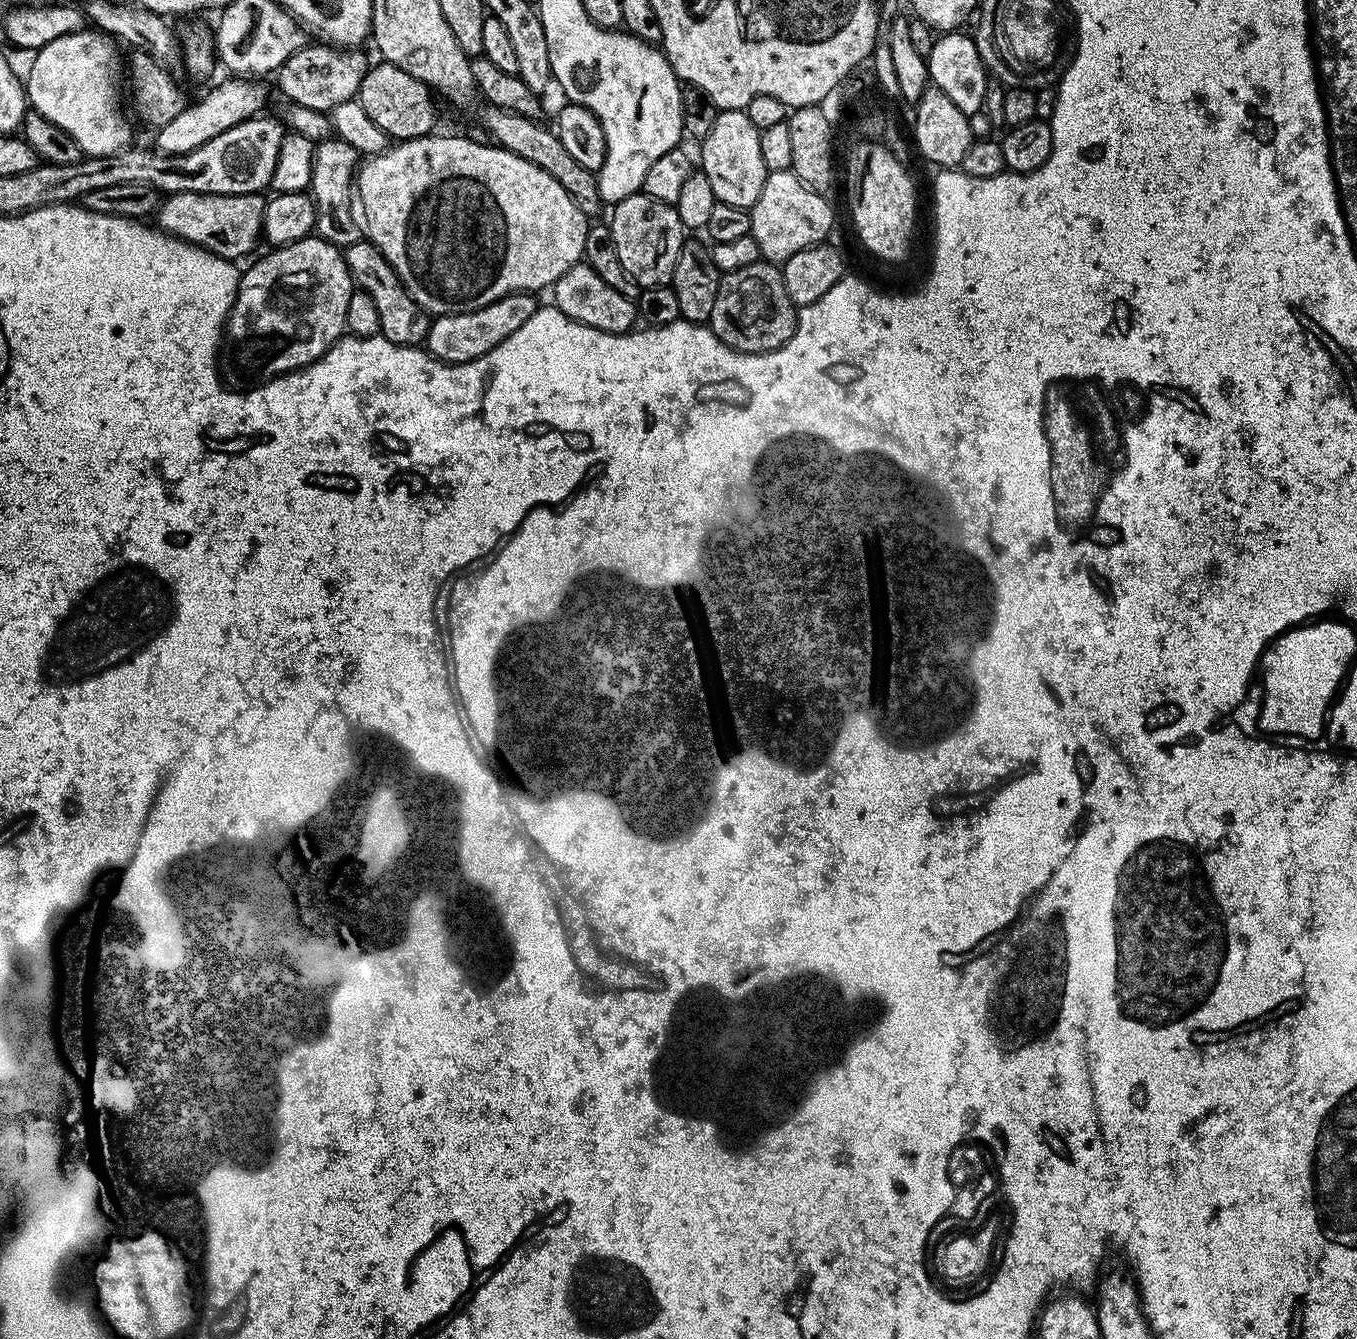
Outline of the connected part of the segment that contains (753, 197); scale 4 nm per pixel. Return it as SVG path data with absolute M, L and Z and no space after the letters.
M717 111L714 126L710 126L710 134L703 136L701 144L704 145L700 148L698 164L706 178L710 178L710 190L714 190L717 201L752 209L754 202L758 202L758 194L762 194L762 186L766 186L769 170L766 162L762 162L760 129L750 122L747 111Z

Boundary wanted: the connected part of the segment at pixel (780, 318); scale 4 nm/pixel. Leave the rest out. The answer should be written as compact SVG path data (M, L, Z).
M762 258L750 266L742 266L742 270L721 275L718 299L714 302L714 314L710 314L708 324L712 333L736 352L773 352L794 335L797 319L798 309L794 302L790 302L790 294L786 294L786 282L782 282L780 268Z

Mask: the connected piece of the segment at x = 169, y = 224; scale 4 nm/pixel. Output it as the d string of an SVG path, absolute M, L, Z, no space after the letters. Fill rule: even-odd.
M174 192L161 199L155 213L160 231L177 236L188 244L207 248L223 260L239 261L239 256L251 257L256 243L261 243L264 230L265 197L258 192L250 194L202 194L201 192Z

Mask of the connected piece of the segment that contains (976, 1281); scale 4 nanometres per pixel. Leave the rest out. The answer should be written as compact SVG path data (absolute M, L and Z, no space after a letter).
M998 1186L992 1200L992 1210L980 1214L978 1220L964 1222L946 1216L946 1220L932 1223L932 1228L923 1238L922 1256L932 1260L924 1266L924 1270L932 1276L934 1290L948 1296L952 1305L963 1305L966 1296L972 1296L972 1300L988 1296L992 1284L996 1284L996 1280L1000 1280L1000 1272L1004 1272L1004 1260L1008 1260L1008 1248L1012 1245L1015 1231L1014 1221L1012 1197L1005 1186Z

